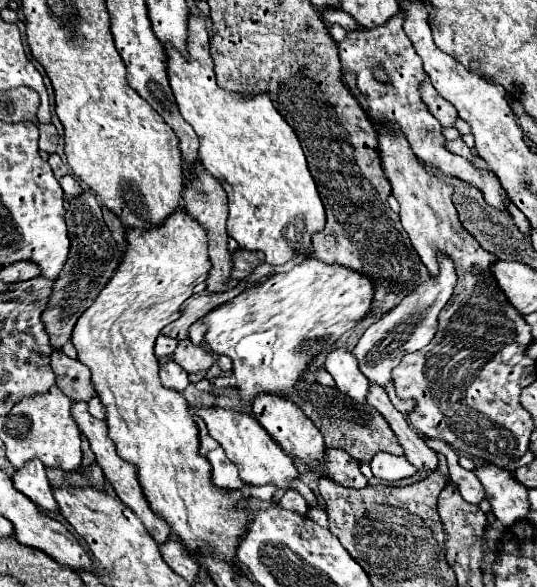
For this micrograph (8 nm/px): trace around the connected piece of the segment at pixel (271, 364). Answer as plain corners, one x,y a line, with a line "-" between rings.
308,259
302,265
296,265
288,273
272,275
264,283
256,287
244,289
238,297
232,301
212,309
208,315
202,317
202,323
206,325
204,343
210,347
216,355
226,355
232,359
232,385
240,393
242,407
252,407
252,401
256,395
280,395
288,397
296,383
302,381
302,375
306,373
310,361
326,351
336,339
340,339
342,333
356,327
362,317
370,313
372,307
372,283
368,277
340,265
326,265
318,259

